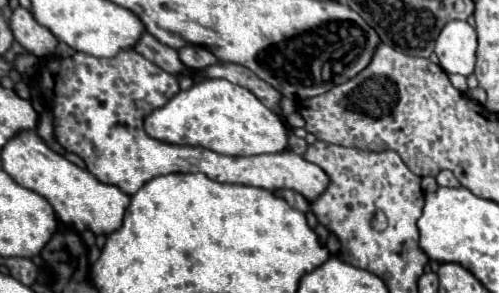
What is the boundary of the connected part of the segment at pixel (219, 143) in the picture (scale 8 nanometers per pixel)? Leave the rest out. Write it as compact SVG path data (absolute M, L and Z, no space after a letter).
M207 79L187 91L179 91L167 105L145 117L149 137L177 143L199 145L221 155L261 155L279 153L287 145L287 129L279 117L269 111L251 91L229 83L227 79Z

